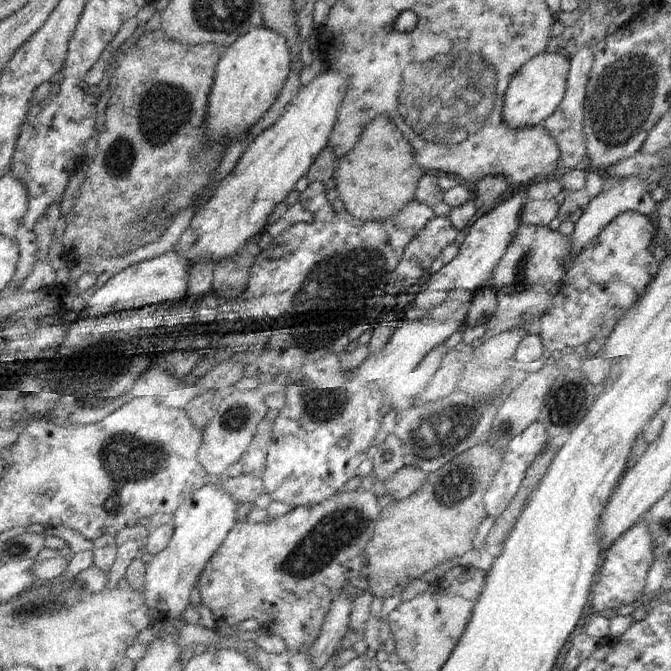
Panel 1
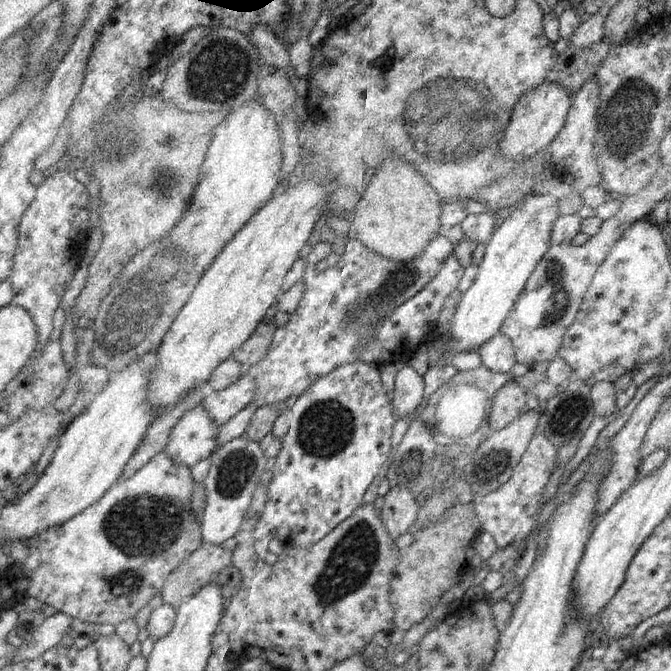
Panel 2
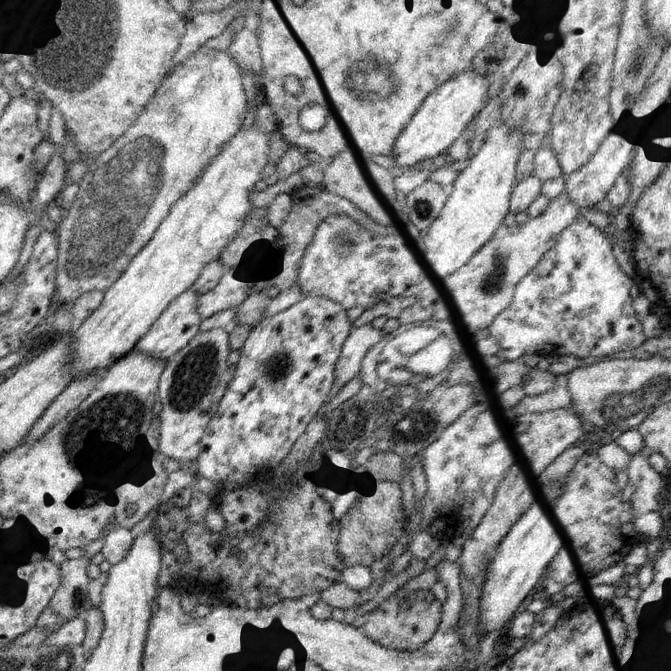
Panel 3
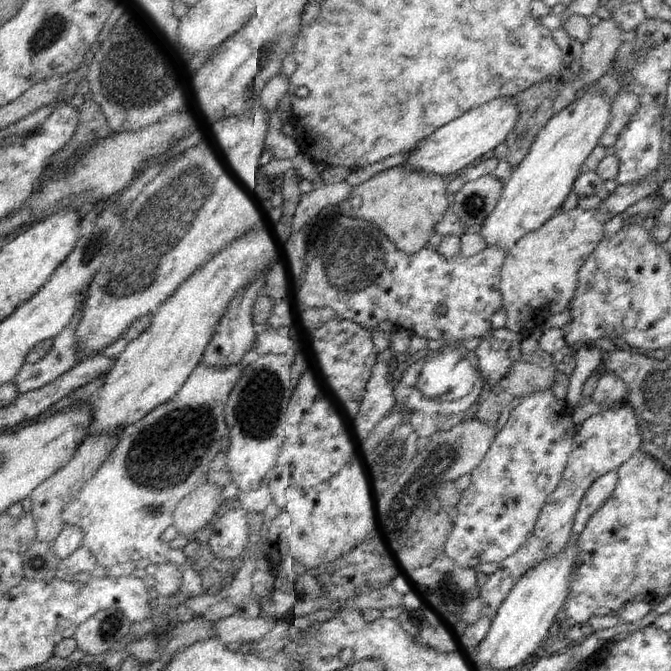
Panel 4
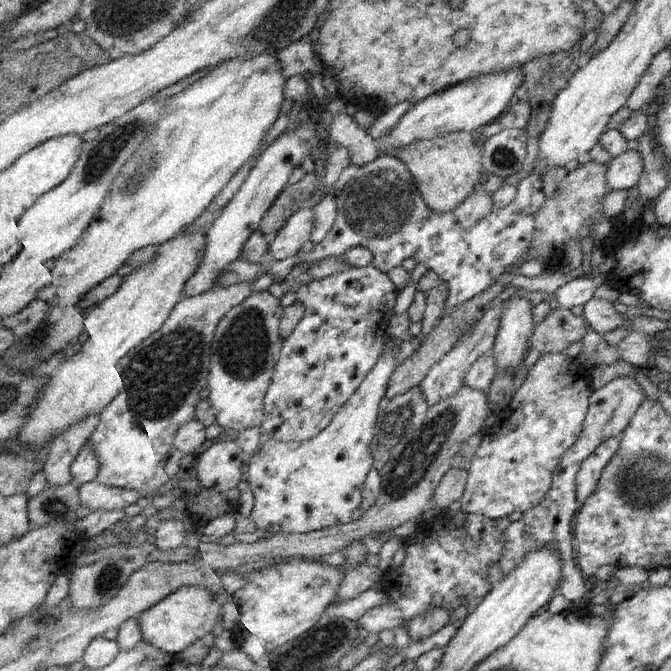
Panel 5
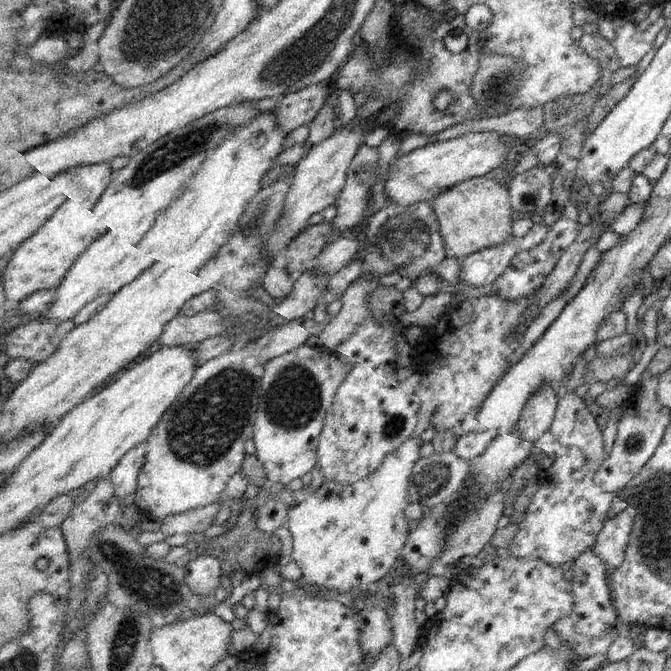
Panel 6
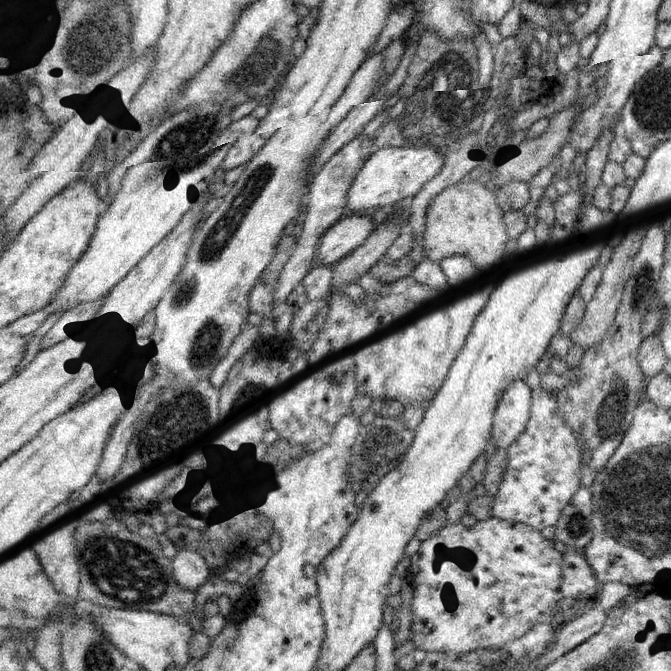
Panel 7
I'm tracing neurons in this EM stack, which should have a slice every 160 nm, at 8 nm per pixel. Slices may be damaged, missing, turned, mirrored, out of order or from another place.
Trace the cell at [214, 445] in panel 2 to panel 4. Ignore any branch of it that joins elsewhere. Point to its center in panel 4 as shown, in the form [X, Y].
[238, 333]

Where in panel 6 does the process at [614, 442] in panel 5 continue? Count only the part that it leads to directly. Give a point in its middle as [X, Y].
[612, 543]

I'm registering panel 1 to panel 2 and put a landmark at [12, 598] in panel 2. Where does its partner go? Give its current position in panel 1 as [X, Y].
[13, 517]

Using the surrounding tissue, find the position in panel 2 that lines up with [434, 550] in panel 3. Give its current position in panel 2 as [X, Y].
[495, 593]

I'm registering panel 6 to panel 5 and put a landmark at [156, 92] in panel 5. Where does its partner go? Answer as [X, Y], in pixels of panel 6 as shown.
[177, 128]

